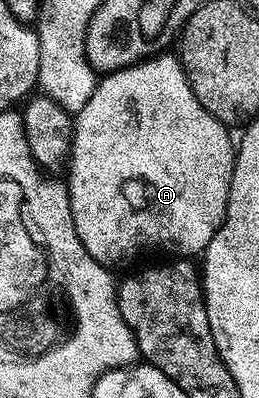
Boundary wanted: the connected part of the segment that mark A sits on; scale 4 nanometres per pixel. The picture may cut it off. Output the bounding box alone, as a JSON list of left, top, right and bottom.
[65,54,236,266]

